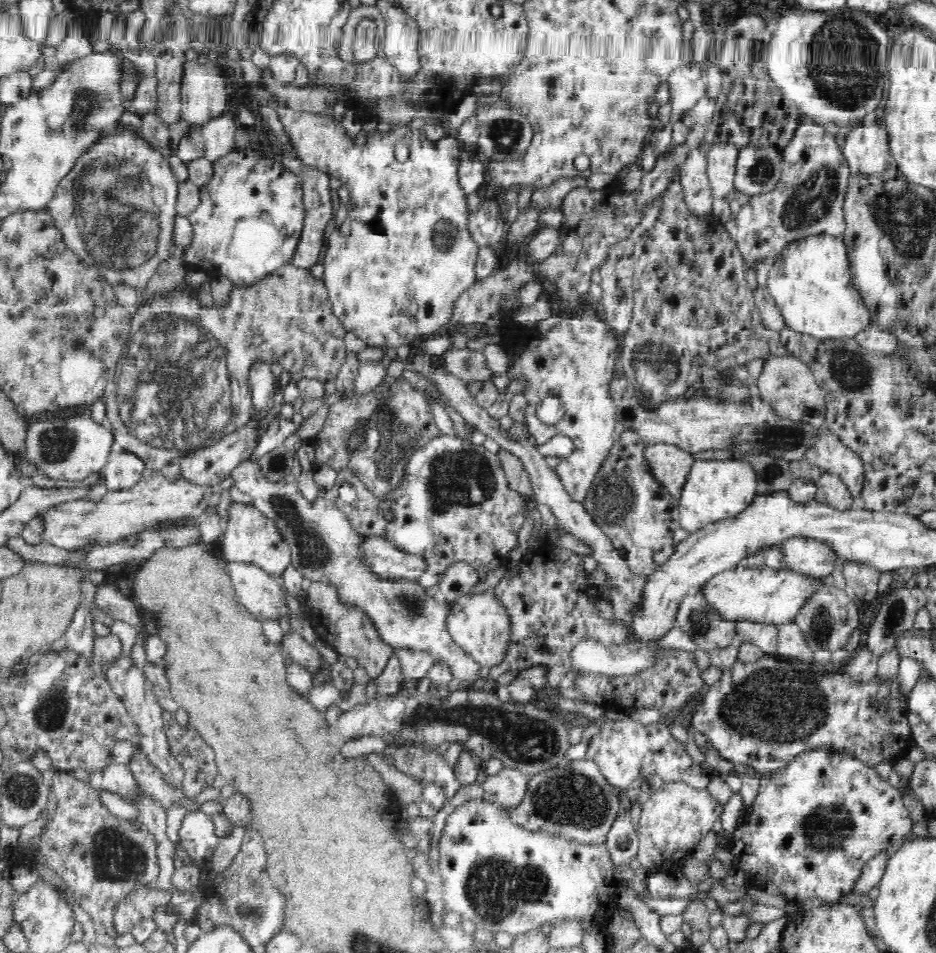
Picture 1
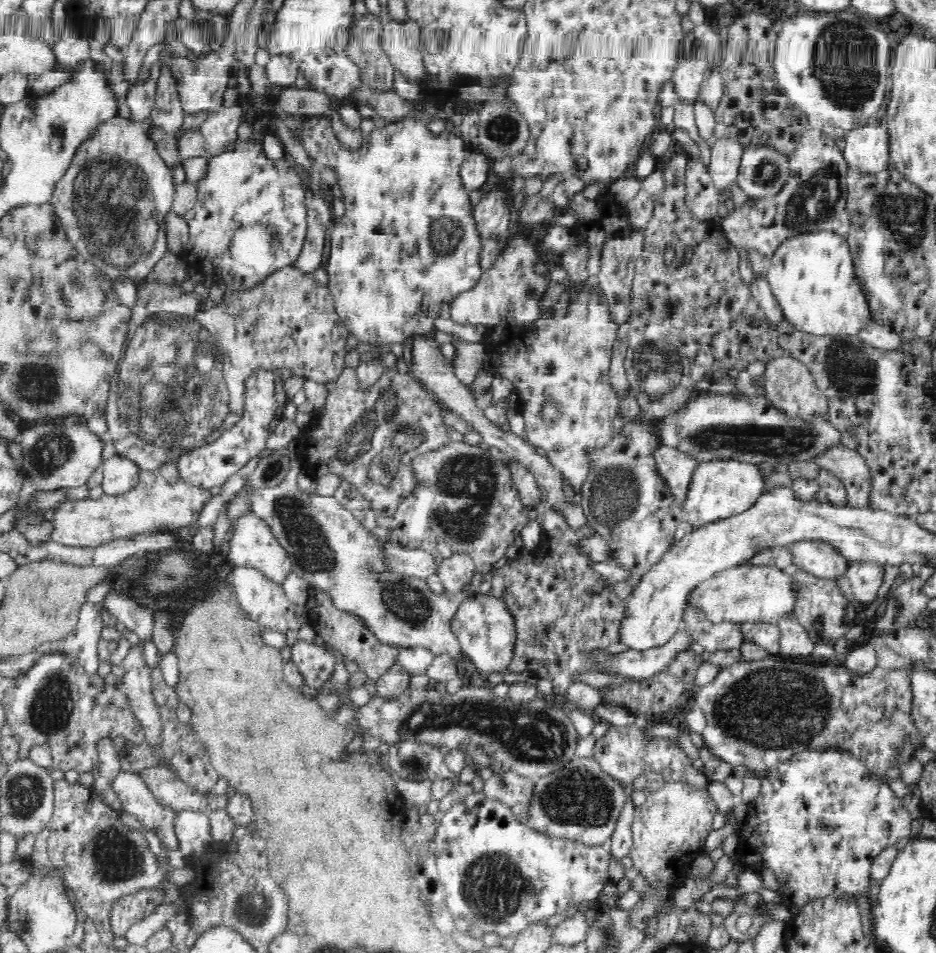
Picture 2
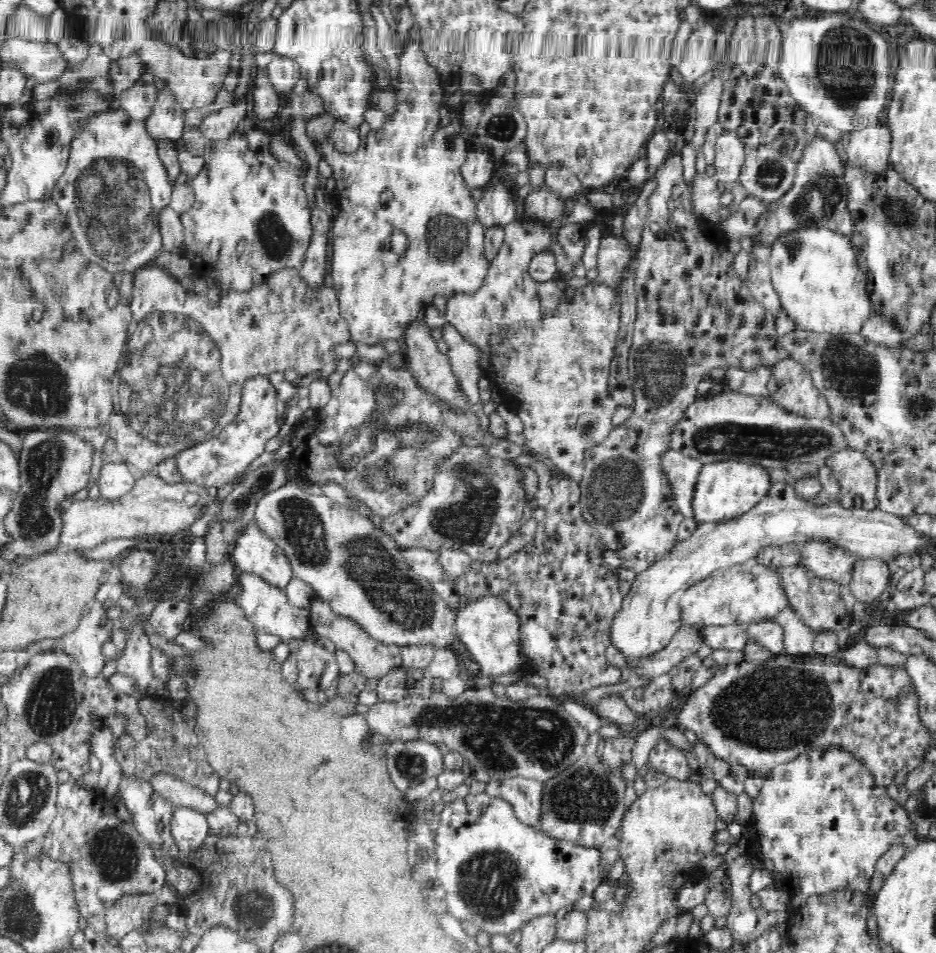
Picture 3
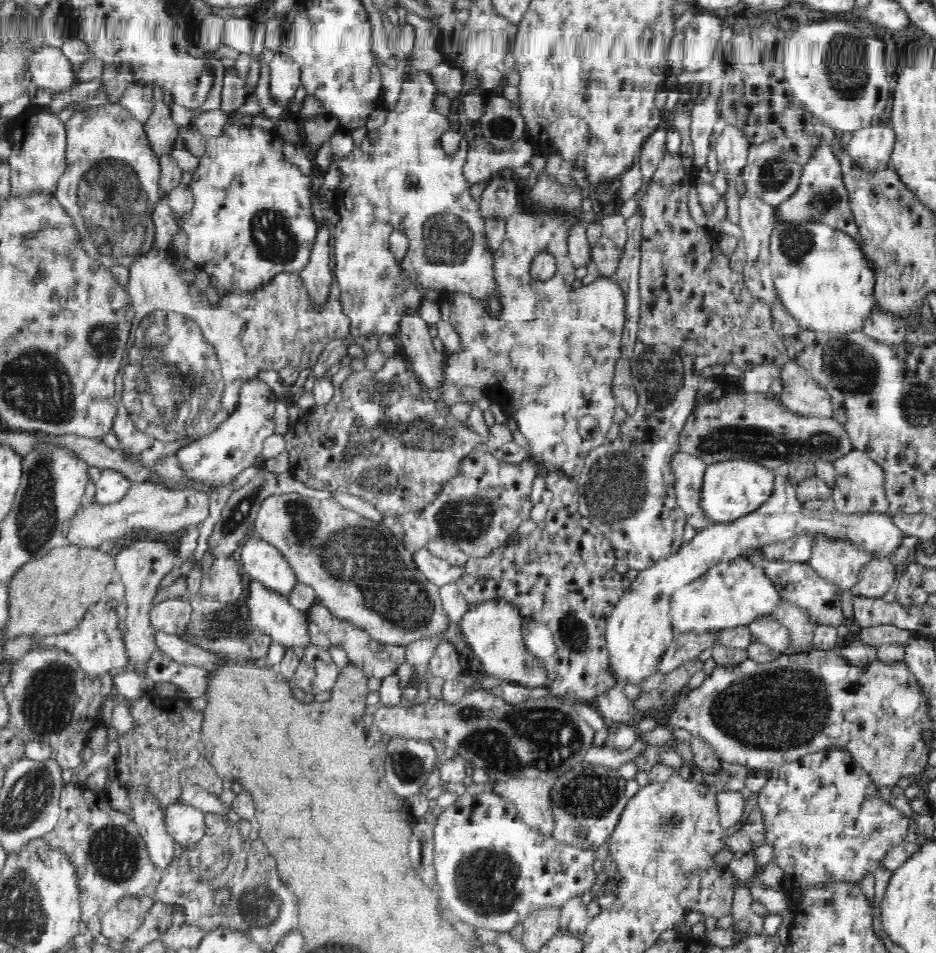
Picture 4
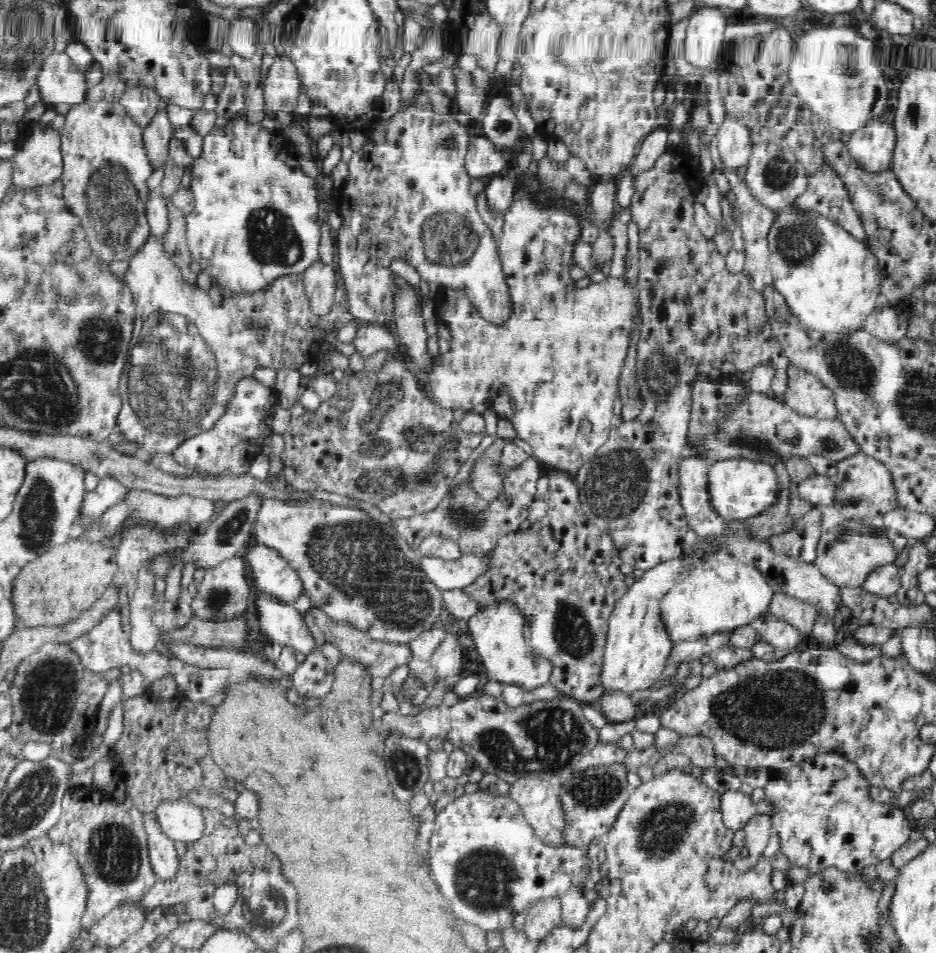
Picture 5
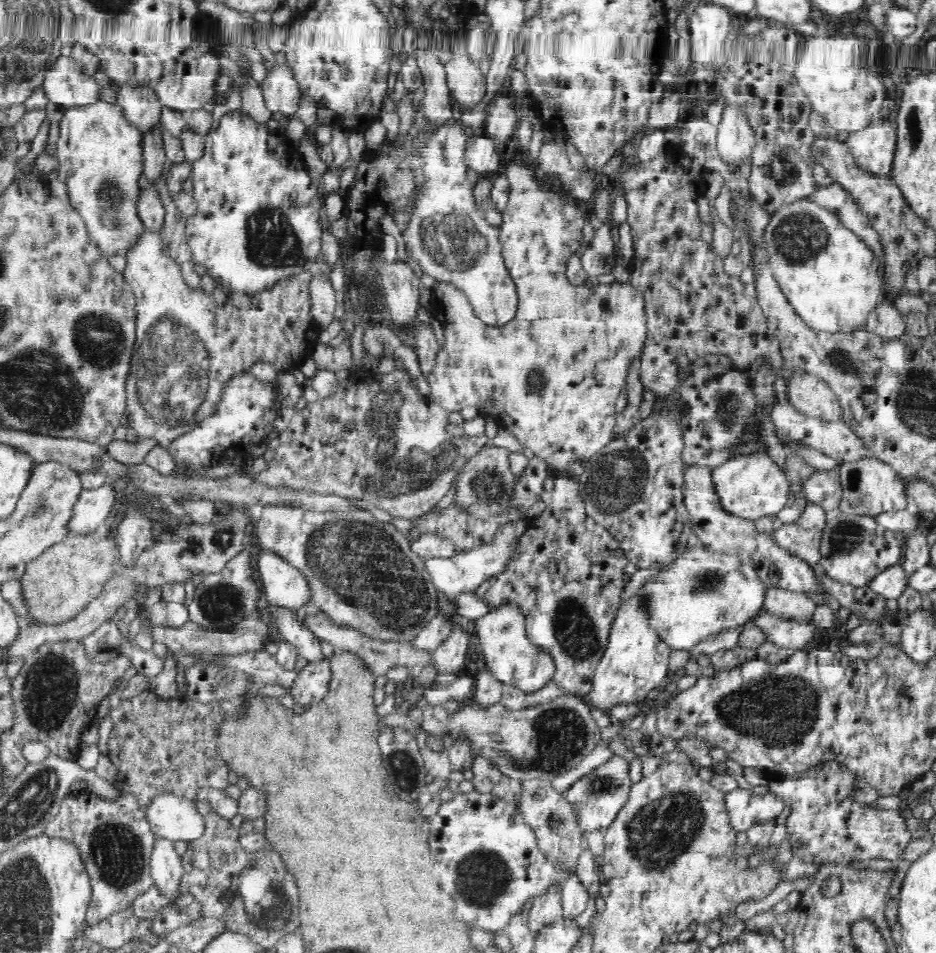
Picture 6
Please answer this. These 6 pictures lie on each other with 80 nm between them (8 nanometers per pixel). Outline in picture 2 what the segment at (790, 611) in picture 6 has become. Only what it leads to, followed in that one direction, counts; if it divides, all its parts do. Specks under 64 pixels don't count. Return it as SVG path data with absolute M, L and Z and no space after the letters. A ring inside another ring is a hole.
M794 615L784 616L776 625L779 628L779 654L795 660L808 661L815 644Z

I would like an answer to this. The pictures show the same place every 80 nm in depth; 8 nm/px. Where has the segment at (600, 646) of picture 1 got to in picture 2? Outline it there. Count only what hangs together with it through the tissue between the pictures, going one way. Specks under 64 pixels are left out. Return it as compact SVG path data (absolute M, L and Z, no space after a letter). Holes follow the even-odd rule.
M683 626L666 644L647 649L628 647L624 652L610 654L604 647L583 652L583 660L597 671L614 676L641 679L661 671L678 653L691 648L692 640Z

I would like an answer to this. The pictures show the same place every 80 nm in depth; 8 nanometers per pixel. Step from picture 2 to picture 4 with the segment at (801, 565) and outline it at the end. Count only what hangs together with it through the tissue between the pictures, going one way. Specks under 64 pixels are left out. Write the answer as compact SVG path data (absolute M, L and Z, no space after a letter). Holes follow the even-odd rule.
M815 538L807 564L829 583L851 589L857 581L860 565L874 557L838 540Z

